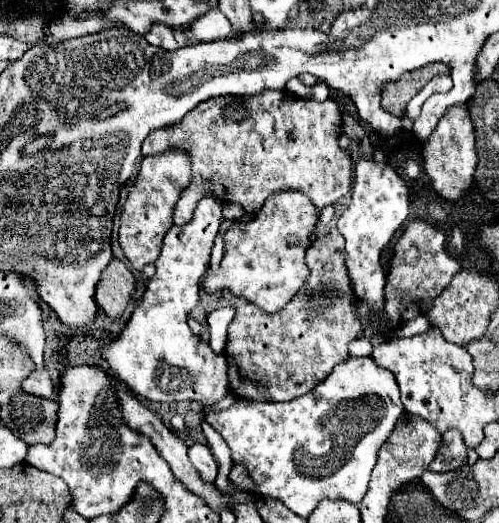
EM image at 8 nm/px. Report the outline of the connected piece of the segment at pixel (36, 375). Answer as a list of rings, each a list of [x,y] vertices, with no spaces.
[[[32,370],[30,376],[26,376],[22,380],[20,388],[28,394],[42,396],[42,398],[52,398],[54,396],[54,382],[52,382],[48,370]]]

